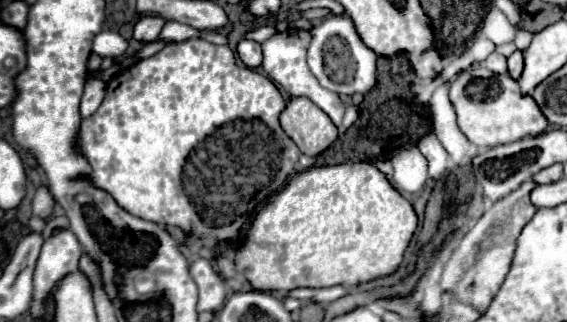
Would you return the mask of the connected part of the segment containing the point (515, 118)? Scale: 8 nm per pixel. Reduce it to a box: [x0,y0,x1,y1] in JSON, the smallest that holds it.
[450,68,548,148]

